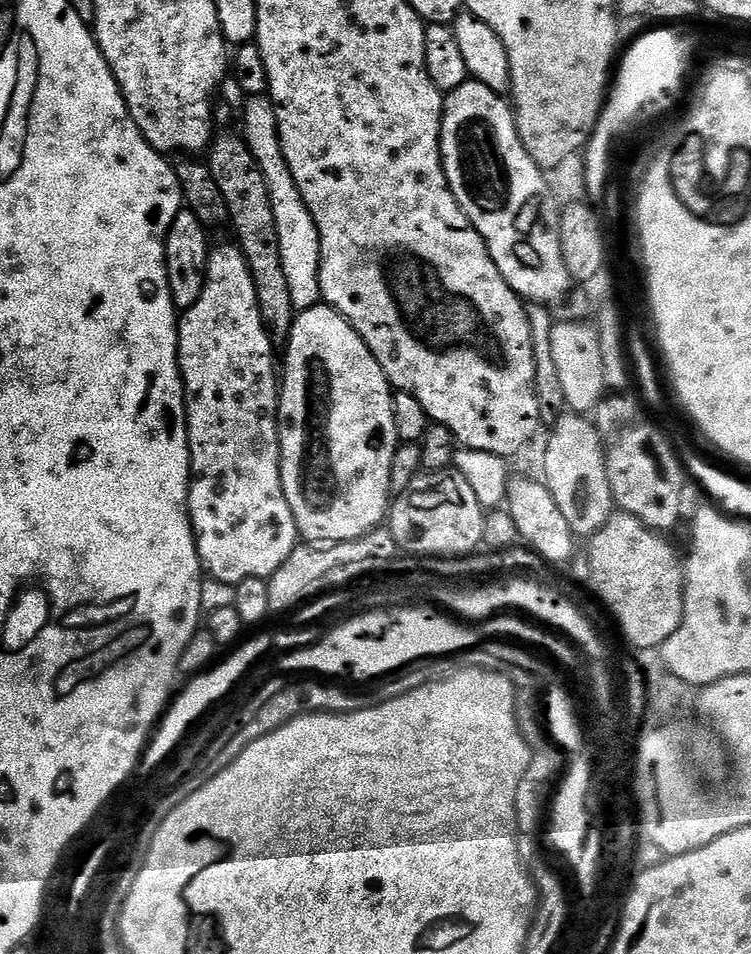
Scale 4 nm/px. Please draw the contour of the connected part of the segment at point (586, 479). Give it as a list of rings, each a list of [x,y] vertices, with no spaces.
[[[565,414],[556,419],[555,424],[551,425],[548,436],[548,445],[544,448],[544,476],[543,483],[548,492],[554,498],[562,518],[570,526],[570,530],[577,537],[591,538],[594,533],[605,524],[614,514],[612,495],[610,494],[610,484],[606,478],[604,470],[605,449],[600,448],[601,433],[595,423],[591,424],[588,418],[580,414]]]

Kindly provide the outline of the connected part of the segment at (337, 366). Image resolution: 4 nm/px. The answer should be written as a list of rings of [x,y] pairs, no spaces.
[[[323,302],[297,315],[292,322],[290,334],[286,337],[286,344],[288,344],[288,353],[282,356],[282,389],[277,399],[277,428],[280,446],[280,477],[283,480],[283,490],[287,501],[290,502],[291,512],[294,514],[297,533],[305,543],[316,546],[357,540],[385,523],[390,512],[390,501],[394,496],[390,486],[390,466],[394,466],[394,454],[398,447],[392,409],[394,389],[389,384],[382,366],[358,334],[358,330],[354,330],[352,323],[341,312],[328,307]]]

